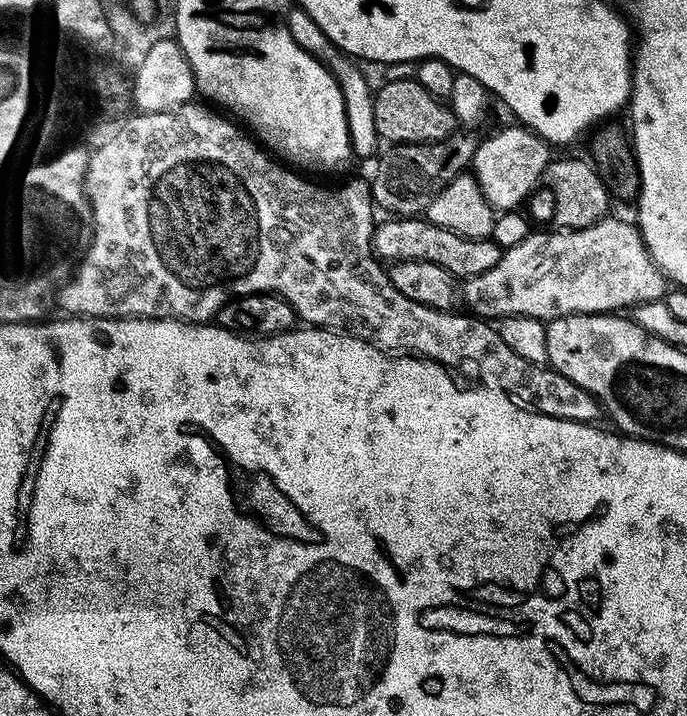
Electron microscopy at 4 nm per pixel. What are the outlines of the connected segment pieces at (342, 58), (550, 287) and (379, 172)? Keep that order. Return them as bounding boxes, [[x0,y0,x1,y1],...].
[[284,7,380,159],[462,218,666,322],[370,130,478,218]]

